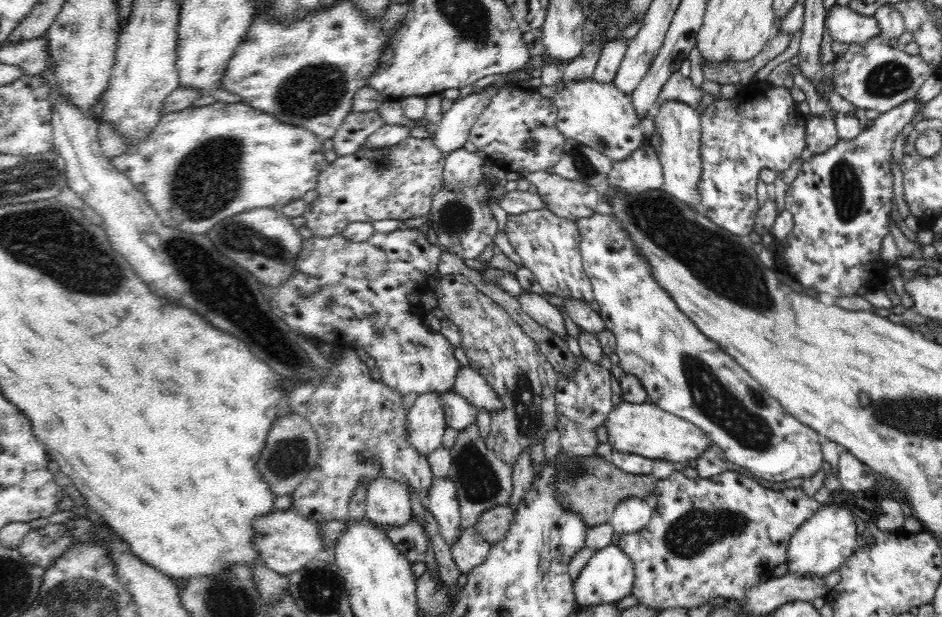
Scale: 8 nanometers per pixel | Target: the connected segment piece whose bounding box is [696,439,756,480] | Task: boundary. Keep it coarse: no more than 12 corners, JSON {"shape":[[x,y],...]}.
{"shape":[[712,439],[696,458],[700,478],[733,470],[756,480],[750,470],[729,462]]}

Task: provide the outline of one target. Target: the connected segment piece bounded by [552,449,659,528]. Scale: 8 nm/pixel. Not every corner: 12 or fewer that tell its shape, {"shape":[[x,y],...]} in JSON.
{"shape":[[601,456],[552,461],[562,509],[587,528],[617,502],[654,493],[654,474],[627,474]]}

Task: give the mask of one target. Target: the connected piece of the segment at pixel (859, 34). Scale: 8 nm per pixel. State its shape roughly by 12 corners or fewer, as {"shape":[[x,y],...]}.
{"shape":[[834,4],[834,41],[864,45],[881,36],[878,20]]}

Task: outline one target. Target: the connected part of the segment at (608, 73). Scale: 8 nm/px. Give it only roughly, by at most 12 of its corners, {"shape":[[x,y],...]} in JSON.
{"shape":[[626,38],[608,40],[593,77],[613,80],[629,46]]}

